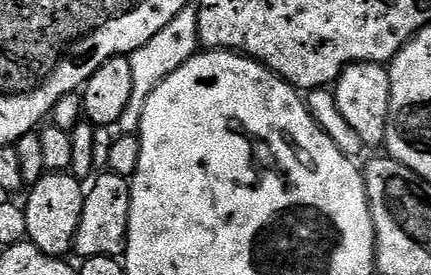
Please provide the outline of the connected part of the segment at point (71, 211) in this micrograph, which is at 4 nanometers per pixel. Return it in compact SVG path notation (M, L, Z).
M47 173L40 179L40 183L29 186L25 194L24 208L28 219L26 236L31 245L35 245L44 255L49 257L67 256L74 248L76 231L80 227L80 215L84 211L86 193L83 182L73 173Z

